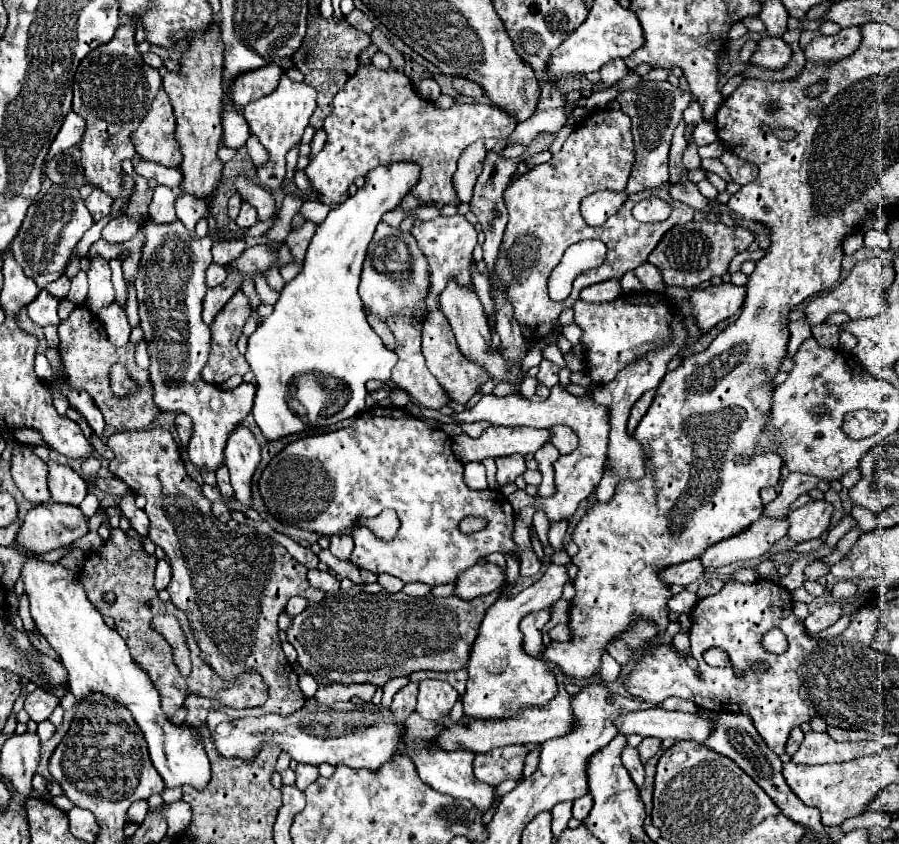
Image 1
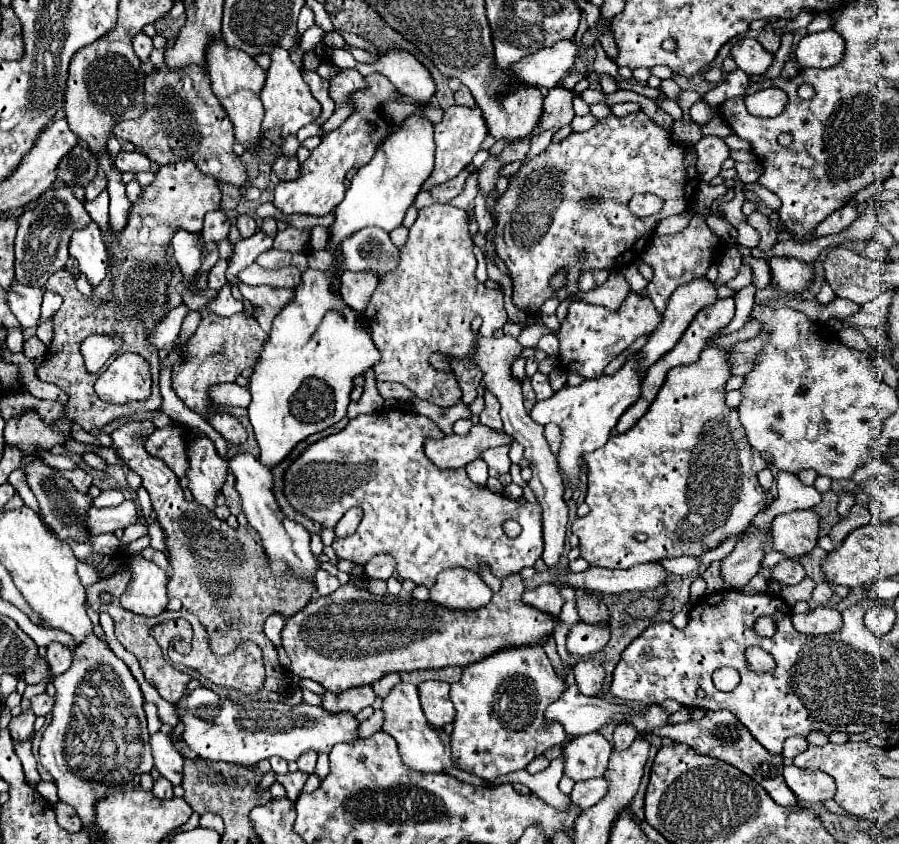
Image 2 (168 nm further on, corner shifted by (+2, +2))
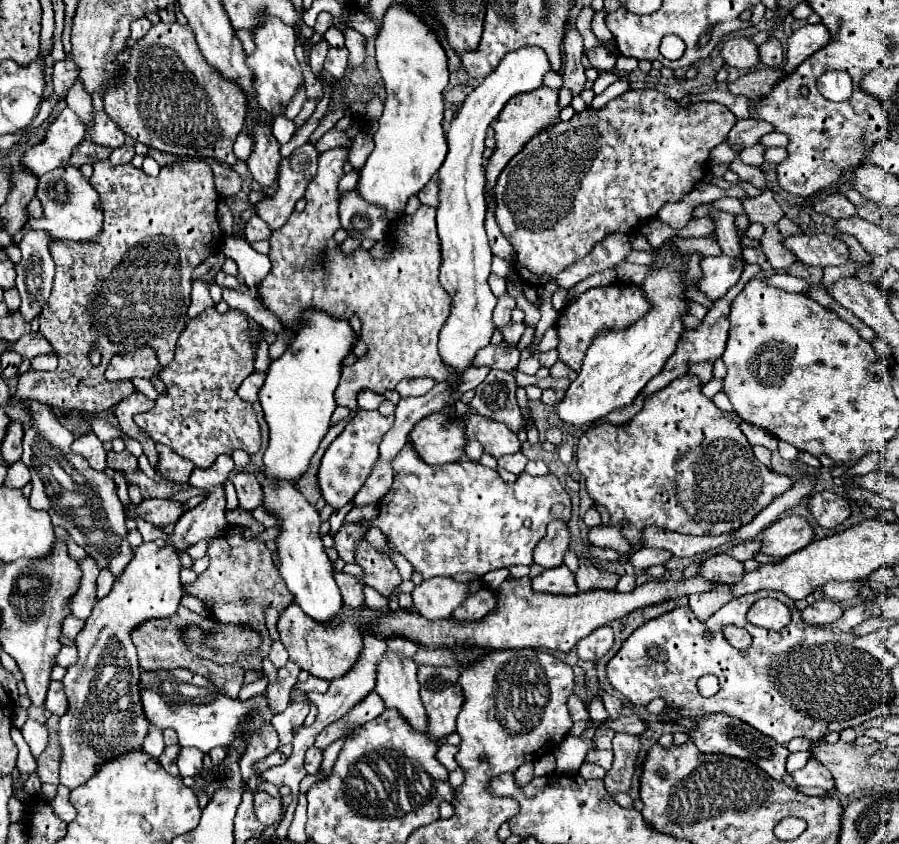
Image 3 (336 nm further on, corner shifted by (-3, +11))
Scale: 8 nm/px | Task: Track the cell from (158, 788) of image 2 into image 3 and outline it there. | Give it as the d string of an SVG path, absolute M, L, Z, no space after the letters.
M176 744L176 746L166 746L166 750L162 752L162 756L158 758L160 760L160 764L166 768L166 772L170 772L170 774L178 774L178 766L176 766L176 758L178 758L178 754L180 754L180 750L182 750L182 746L180 744Z

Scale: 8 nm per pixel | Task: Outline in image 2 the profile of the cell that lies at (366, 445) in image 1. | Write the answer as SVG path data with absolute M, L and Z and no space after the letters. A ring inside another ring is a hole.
M383 409L371 415L357 415L343 431L311 443L289 465L283 477L283 493L297 513L321 523L323 527L335 527L349 507L361 507L363 519L356 533L334 540L332 548L335 553L357 565L367 565L371 557L389 553L395 557L397 575L401 579L411 579L417 585L433 587L439 571L449 567L475 569L479 563L489 563L497 577L505 577L509 573L519 573L523 567L535 565L543 553L541 507L533 503L521 507L519 501L509 499L503 493L499 495L487 487L479 487L469 481L465 469L439 471L439 467L435 467L423 453L423 443L439 437L443 437L443 431L431 419L417 413L405 413L403 409ZM505 519L515 519L523 527L519 537L509 539L503 533L501 525Z

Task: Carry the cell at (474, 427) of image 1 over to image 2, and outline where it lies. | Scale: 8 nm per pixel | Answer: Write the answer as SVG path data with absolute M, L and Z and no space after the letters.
M485 393L485 409L483 409L483 413L479 417L481 417L481 425L487 425L491 429L501 429L499 401L491 393Z

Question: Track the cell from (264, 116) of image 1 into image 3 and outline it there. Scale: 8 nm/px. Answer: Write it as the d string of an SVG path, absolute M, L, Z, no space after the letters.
M260 14L260 24L256 26L256 30L252 30L252 34L254 34L256 50L246 58L246 64L254 76L256 102L260 108L270 112L272 116L280 116L280 114L284 114L288 102L296 94L298 84L304 82L298 60L294 56L294 46L296 46L294 28L280 22L280 18Z

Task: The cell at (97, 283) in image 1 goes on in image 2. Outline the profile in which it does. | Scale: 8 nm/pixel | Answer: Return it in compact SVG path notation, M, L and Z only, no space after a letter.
M91 223L89 227L75 231L69 245L71 257L77 259L79 271L87 277L87 281L95 287L107 275L107 251L101 241L99 227Z

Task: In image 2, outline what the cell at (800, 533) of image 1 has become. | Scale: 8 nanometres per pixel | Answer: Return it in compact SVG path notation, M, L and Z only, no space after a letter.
M797 509L773 519L773 547L787 557L801 557L817 545L819 515L813 509Z

